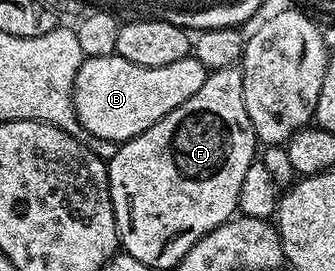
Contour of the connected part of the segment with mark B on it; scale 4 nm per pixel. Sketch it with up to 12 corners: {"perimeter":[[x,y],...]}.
{"perimeter":[[87,57],[72,90],[81,128],[119,145],[190,101],[195,57],[157,67]]}

